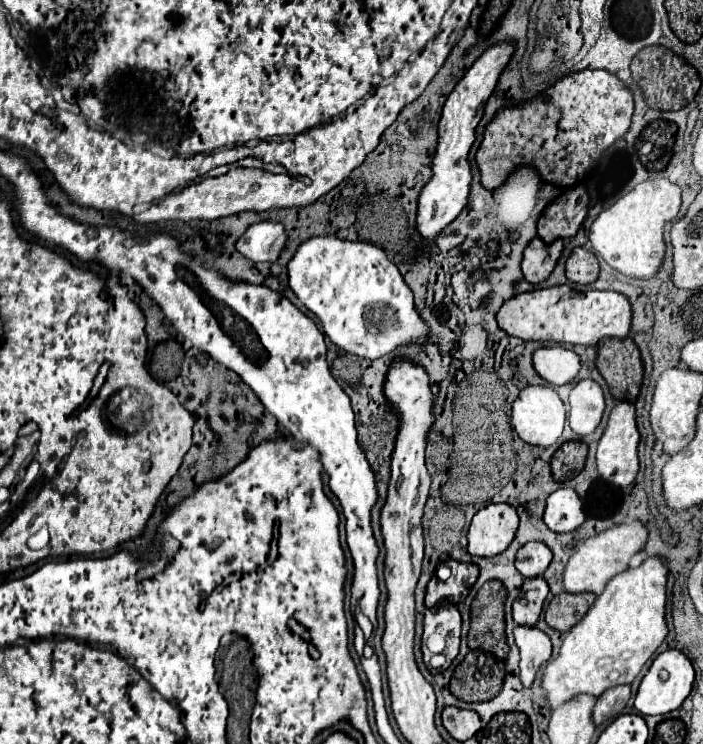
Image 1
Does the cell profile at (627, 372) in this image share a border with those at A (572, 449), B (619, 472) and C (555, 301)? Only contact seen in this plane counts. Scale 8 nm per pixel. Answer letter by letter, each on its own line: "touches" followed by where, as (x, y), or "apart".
A: apart
B: touches (626, 399)
C: touches (612, 337)

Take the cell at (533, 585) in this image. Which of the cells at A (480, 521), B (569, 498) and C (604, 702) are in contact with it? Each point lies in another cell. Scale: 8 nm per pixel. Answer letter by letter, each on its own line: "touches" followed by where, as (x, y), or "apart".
A: apart
B: apart
C: apart

